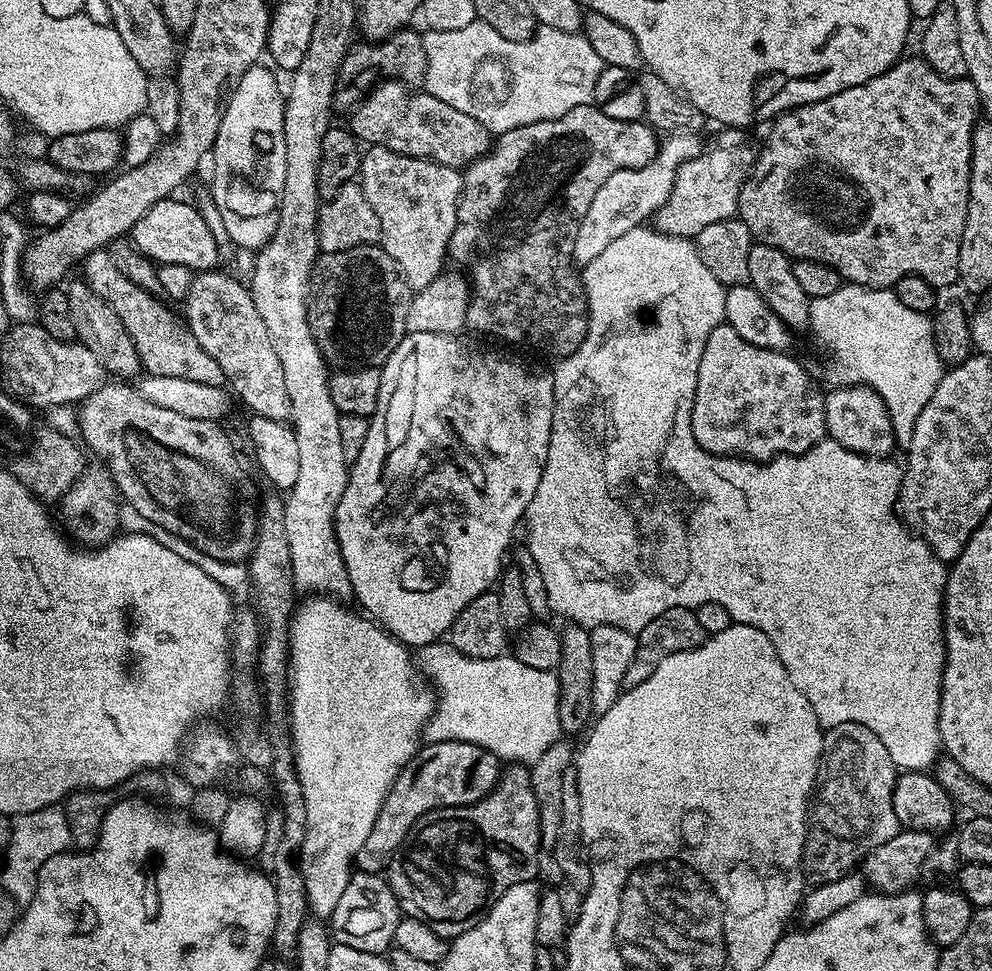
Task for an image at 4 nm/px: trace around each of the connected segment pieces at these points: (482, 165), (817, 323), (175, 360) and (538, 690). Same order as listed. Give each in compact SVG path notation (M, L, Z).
M585 106L570 110L553 120L534 122L518 126L509 132L499 133L490 149L463 169L464 185L460 191L454 234L448 243L448 256L468 267L466 276L470 281L471 296L466 324L469 329L472 327L474 331L481 332L484 336L497 336L500 340L509 340L510 343L521 344L524 348L537 348L540 352L549 352L552 358L569 356L578 348L588 333L588 303L584 297L581 273L572 259L575 235L578 234L579 224L590 207L591 199L598 193L598 186L602 186L602 182L606 182L610 174L623 168L641 168L656 157L658 139L656 140L655 135L657 136L657 133L640 120L620 121L618 118L607 117L599 107Z
M841 283L834 294L826 294L826 298L811 298L812 315L810 317L810 332L816 335L816 340L829 353L834 350L842 350L842 334L868 336L868 328L874 328L874 376L851 376L841 365L833 361L830 370L837 376L839 383L844 386L862 384L880 395L886 410L890 414L892 433L896 436L897 445L907 446L914 434L914 422L918 420L918 414L930 402L938 382L946 371L945 361L940 355L938 341L934 331L934 324L923 312L910 310L910 306L902 306L898 302L895 291L887 288L864 288L860 284Z
M107 251L92 252L90 255L85 256L82 261L82 267L84 267L83 283L95 292L97 296L100 296L108 304L110 310L121 320L121 324L125 328L125 334L132 339L134 350L137 351L140 367L147 375L164 375L170 378L189 379L191 382L217 385L225 383L222 366L218 366L218 362L214 362L214 358L210 358L210 354L206 354L206 350L202 350L202 346L196 341L194 334L188 327L181 323L181 321L179 324L172 317L171 310L167 308L169 305L163 299L157 298L153 293L134 286L134 282L130 282L126 278L126 274L118 271L118 264L116 261L111 260Z
M437 642L426 644L419 649L420 668L436 683L435 695L438 699L434 711L422 732L429 741L457 740L470 742L479 748L490 750L504 762L519 762L525 766L533 765L546 754L546 750L561 739L558 702L560 701L560 681L555 671L538 670L526 666L515 655L505 654L479 660L463 656L451 643Z

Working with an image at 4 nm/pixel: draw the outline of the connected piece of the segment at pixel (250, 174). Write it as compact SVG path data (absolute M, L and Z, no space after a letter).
M260 67L247 68L231 89L210 153L212 201L237 249L259 250L274 234L282 186L286 182L285 97L282 84L272 77L273 69Z

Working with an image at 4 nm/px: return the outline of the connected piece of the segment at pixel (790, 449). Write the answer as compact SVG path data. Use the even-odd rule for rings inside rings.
M728 323L720 324L714 330L710 330L710 338L706 338L706 346L702 350L702 362L698 362L698 374L696 375L696 401L692 411L692 433L698 442L707 452L712 452L716 456L730 456L739 454L744 458L751 458L757 462L767 462L773 456L801 456L806 450L810 450L819 442L825 439L826 429L824 427L824 397L823 391L816 389L816 384L812 381L812 376L795 360L788 356L787 351L775 352L762 346L754 346L738 334Z

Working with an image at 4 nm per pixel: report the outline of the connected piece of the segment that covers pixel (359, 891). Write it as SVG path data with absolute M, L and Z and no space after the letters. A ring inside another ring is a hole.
M353 871L346 882L346 890L342 890L342 898L338 898L338 906L330 910L330 935L335 943L379 954L393 947L395 930L402 919L402 905L393 885L388 885L384 878L375 872Z

